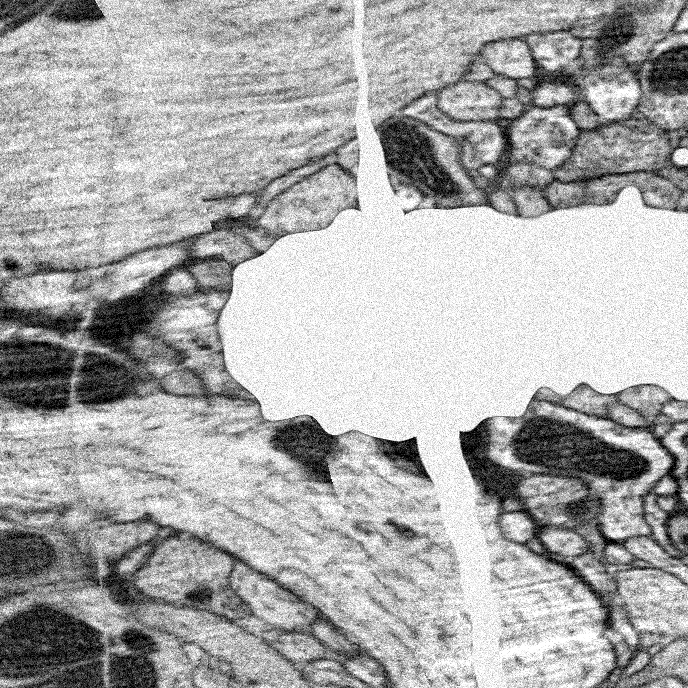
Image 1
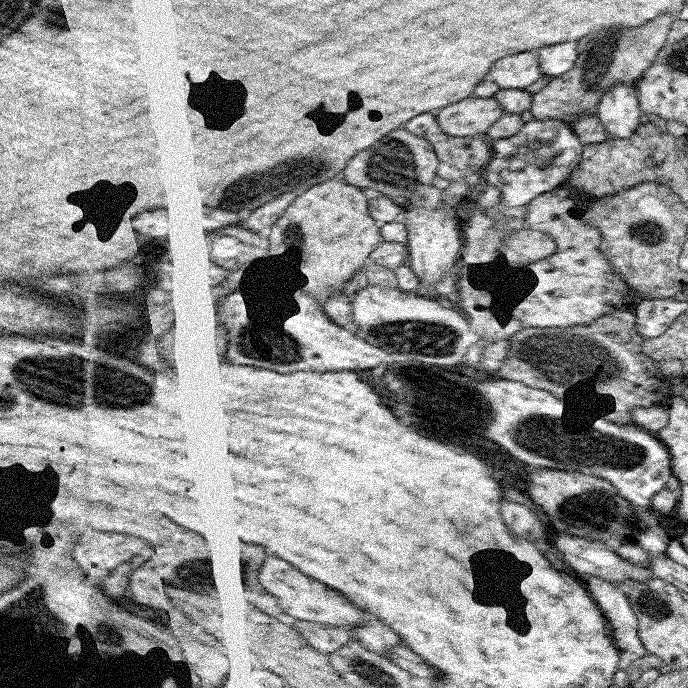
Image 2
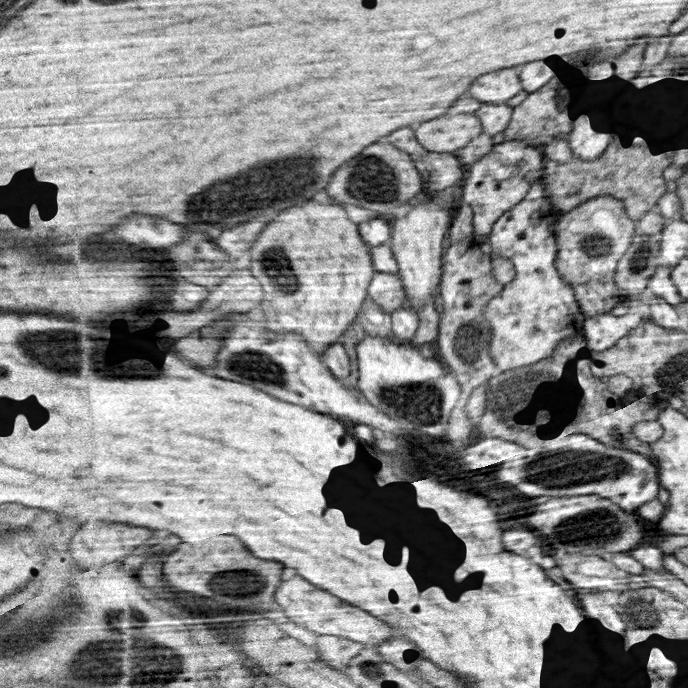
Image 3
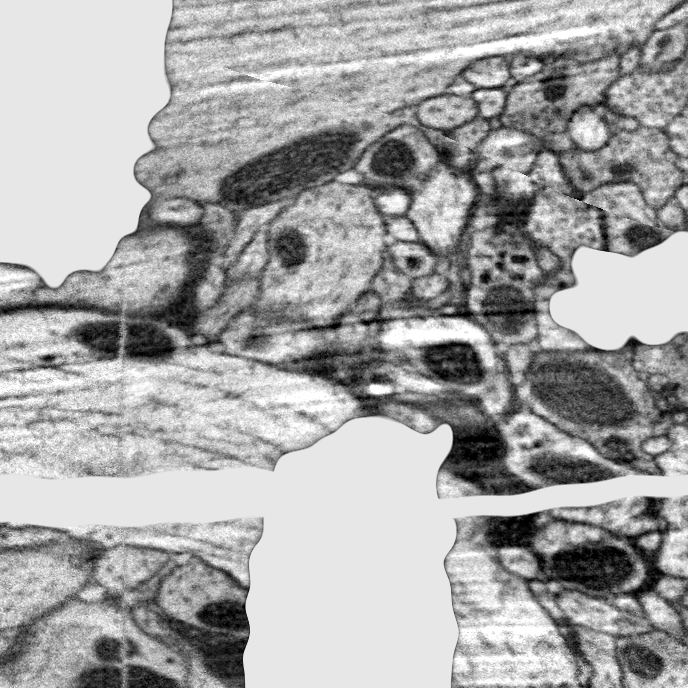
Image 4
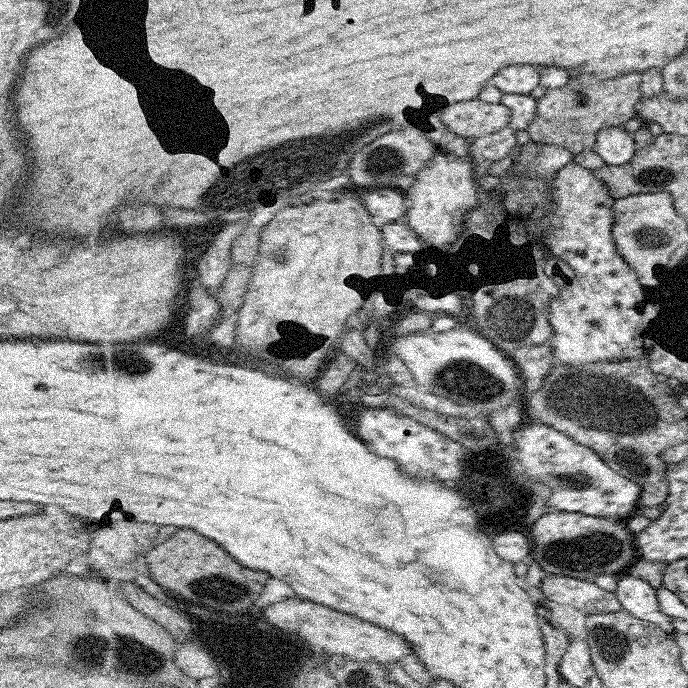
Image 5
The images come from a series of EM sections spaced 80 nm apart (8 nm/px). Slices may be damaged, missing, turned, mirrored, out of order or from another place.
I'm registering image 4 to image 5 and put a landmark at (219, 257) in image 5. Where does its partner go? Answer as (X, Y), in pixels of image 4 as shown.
(235, 251)

